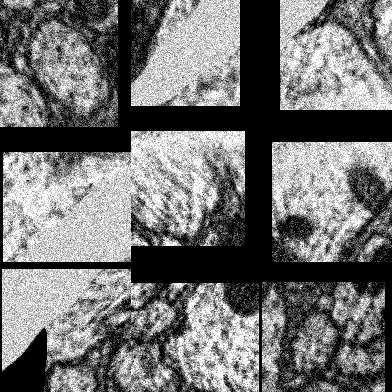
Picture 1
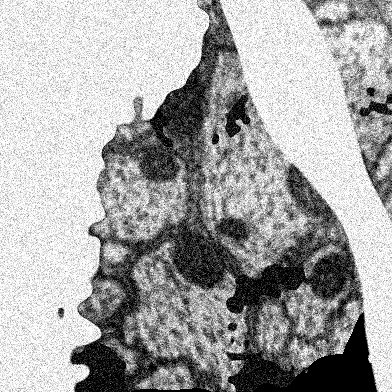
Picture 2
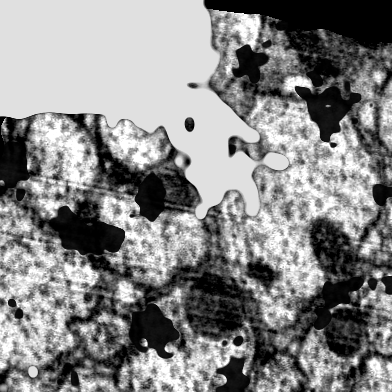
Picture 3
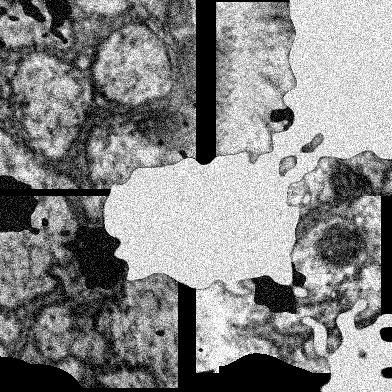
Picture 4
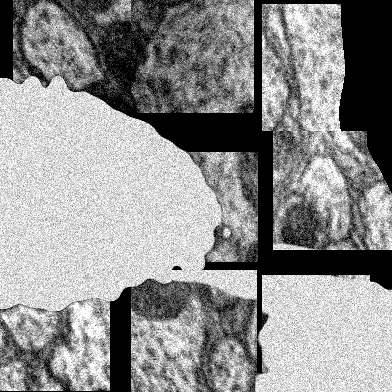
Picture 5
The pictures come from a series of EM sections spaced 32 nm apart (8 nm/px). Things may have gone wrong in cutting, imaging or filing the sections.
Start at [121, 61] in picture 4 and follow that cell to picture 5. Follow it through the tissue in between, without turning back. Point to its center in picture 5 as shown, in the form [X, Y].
[58, 49]

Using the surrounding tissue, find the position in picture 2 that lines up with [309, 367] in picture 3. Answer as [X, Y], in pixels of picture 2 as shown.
[294, 313]

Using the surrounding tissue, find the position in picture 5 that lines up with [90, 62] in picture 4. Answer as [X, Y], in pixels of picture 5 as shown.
[19, 43]

